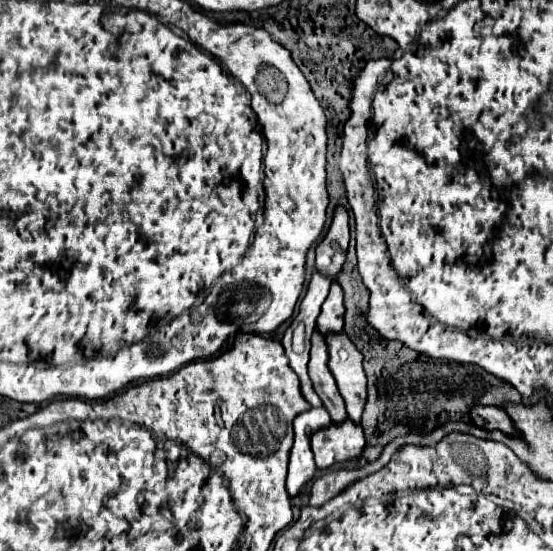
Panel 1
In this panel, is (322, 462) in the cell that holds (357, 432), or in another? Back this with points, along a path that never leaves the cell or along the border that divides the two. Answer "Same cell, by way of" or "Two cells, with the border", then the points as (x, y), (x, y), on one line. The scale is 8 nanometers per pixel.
Same cell, by way of (325, 449)

